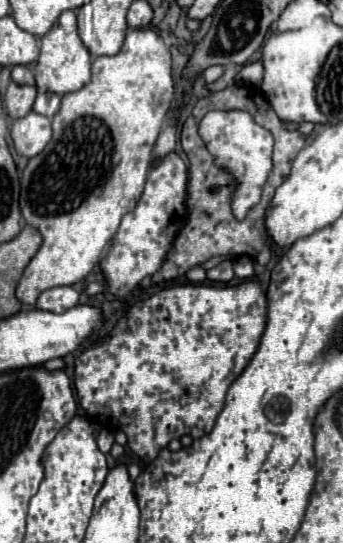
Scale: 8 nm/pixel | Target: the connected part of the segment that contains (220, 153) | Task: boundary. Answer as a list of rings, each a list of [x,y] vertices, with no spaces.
[[[240,109],[230,111],[208,111],[200,121],[200,135],[206,149],[214,155],[214,163],[218,167],[230,171],[236,179],[236,189],[232,195],[232,211],[236,219],[244,219],[246,213],[260,201],[262,187],[272,171],[272,145],[274,137],[262,125],[254,121],[254,117]]]

